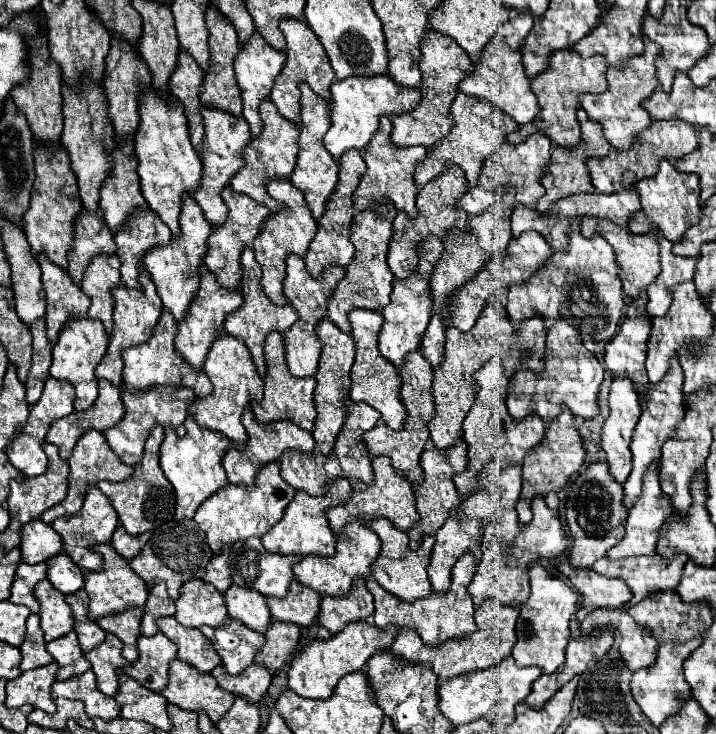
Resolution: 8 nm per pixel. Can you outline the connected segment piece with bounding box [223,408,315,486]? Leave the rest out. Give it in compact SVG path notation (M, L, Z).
M247 408L243 412L243 426L245 426L247 436L249 436L245 448L243 450L229 448L223 456L223 468L227 472L227 478L229 478L229 482L235 482L235 484L251 486L255 472L259 472L263 468L263 464L277 460L281 456L281 452L285 452L289 448L299 450L299 452L313 452L315 450L315 440L311 436L311 432L301 430L299 426L291 424L289 420L277 420L277 422L271 422L271 424L261 424L261 422L255 420L251 408Z

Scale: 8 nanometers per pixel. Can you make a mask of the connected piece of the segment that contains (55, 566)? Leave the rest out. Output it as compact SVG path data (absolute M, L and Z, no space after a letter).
M65 552L47 560L47 580L63 594L83 588L83 572Z

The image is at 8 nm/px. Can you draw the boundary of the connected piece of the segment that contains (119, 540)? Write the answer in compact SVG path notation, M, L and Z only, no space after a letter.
M117 526L117 530L111 536L111 544L113 544L113 548L119 554L123 554L127 560L131 560L131 558L135 558L139 554L143 544L147 544L149 536L151 536L149 532L147 534L139 534L139 536L131 536L131 534L125 532L123 526Z

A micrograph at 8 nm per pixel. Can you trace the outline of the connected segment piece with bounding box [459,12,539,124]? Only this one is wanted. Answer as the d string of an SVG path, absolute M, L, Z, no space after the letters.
M513 12L511 20L507 20L497 30L497 34L489 40L489 44L485 44L475 70L469 76L465 76L459 84L461 92L491 102L493 106L505 110L517 124L531 122L539 112L535 94L529 88L529 78L525 76L525 68L521 64L521 52L519 52L519 46L531 28L533 28L533 18L529 12Z

